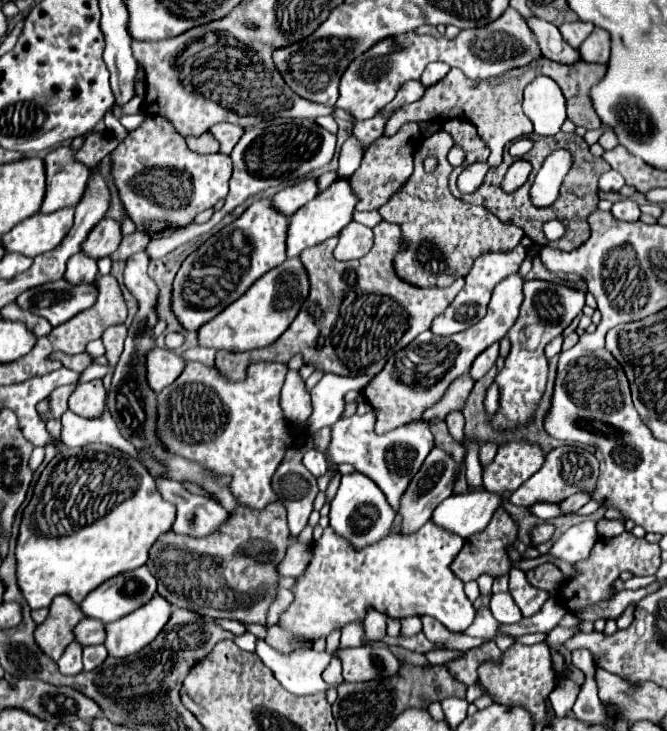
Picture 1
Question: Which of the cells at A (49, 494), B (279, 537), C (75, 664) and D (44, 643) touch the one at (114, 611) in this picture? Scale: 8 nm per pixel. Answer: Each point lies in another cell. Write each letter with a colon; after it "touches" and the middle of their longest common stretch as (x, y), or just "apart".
A: touches (110, 578)
B: touches (152, 575)
C: apart
D: touches (81, 611)

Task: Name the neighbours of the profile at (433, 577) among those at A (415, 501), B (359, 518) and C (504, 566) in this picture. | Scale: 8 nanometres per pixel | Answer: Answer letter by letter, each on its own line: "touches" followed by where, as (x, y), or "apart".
A: touches (414, 531)
B: touches (350, 542)
C: touches (453, 560)

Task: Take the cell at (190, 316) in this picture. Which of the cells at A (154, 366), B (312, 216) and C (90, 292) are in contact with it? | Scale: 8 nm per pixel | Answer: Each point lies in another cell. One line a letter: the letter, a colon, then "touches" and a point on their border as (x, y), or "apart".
A: apart
B: touches (284, 238)
C: apart

